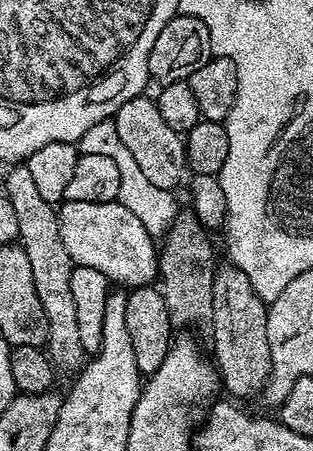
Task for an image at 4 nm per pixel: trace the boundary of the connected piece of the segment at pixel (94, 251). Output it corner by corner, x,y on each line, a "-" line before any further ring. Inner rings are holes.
65,201
58,213
62,244
66,244
66,252
70,252
76,266
98,268
98,272
102,272
109,283
124,288
151,286
157,281
160,268
157,239
143,227
130,208
118,201

